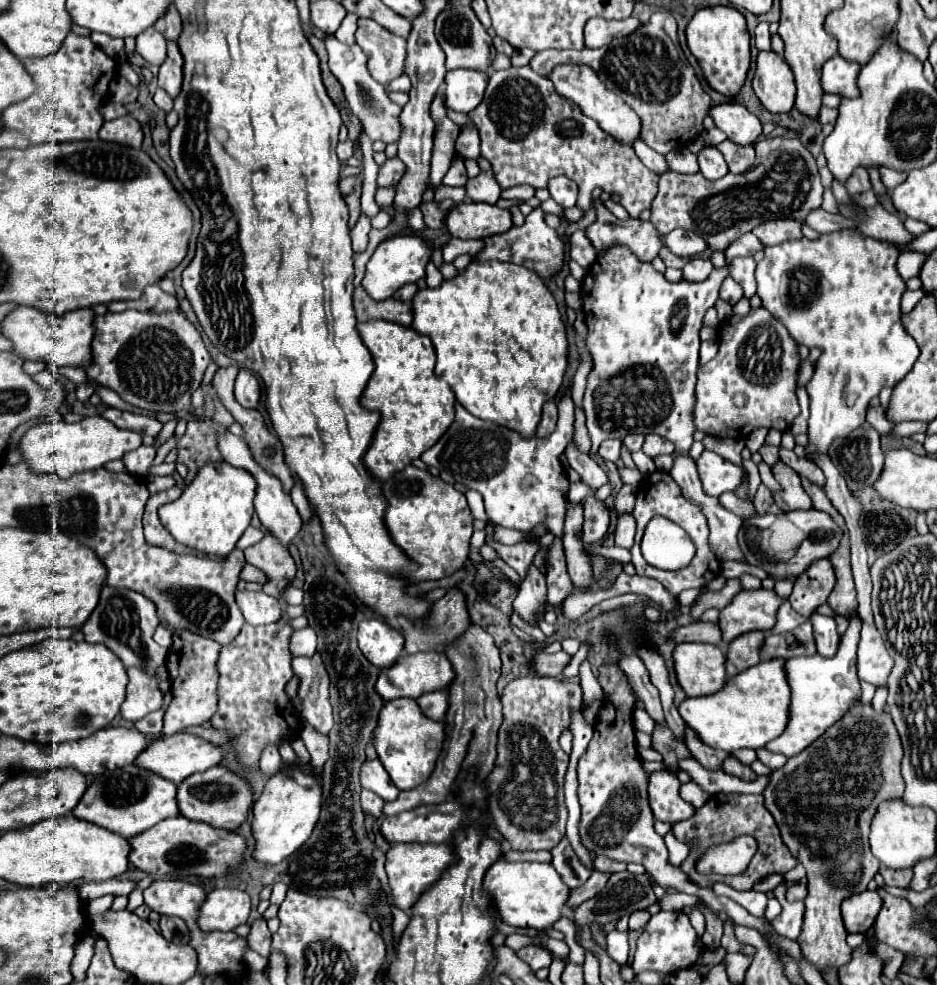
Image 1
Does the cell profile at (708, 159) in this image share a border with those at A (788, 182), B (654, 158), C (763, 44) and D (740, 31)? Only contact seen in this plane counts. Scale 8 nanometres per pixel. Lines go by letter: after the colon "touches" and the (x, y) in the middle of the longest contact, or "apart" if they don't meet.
A: touches (711, 180)
B: apart
C: apart
D: apart

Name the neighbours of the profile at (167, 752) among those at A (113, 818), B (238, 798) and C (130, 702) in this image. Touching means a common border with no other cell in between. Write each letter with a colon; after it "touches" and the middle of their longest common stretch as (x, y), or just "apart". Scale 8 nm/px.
A: touches (154, 773)
B: touches (197, 772)
C: apart

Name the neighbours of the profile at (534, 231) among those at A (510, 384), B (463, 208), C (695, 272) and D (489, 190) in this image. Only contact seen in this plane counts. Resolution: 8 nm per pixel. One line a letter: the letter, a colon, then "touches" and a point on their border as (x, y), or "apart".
A: touches (514, 264)
B: touches (498, 233)
C: apart
D: apart

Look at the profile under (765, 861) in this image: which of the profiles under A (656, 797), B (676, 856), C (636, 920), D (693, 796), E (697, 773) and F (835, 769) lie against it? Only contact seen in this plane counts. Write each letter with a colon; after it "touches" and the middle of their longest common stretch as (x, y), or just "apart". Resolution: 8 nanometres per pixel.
A: touches (685, 818)
B: touches (684, 844)
C: apart
D: touches (704, 803)
E: touches (735, 793)
F: touches (778, 829)

